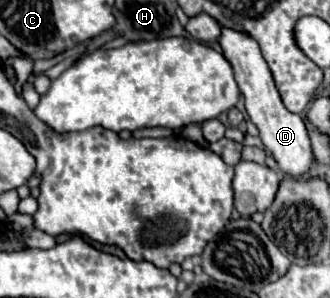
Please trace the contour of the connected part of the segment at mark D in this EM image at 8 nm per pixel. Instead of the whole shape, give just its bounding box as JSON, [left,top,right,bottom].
[220,29,314,179]

